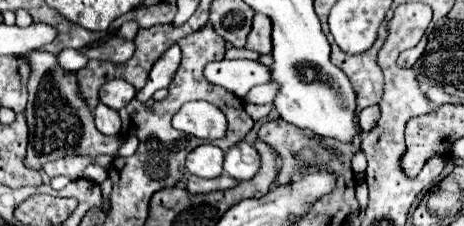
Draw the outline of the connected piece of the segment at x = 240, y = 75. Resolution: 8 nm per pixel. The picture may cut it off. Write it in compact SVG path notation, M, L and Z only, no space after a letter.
M220 60L204 68L208 82L226 88L228 92L244 98L246 92L256 84L268 82L268 68L254 60Z

